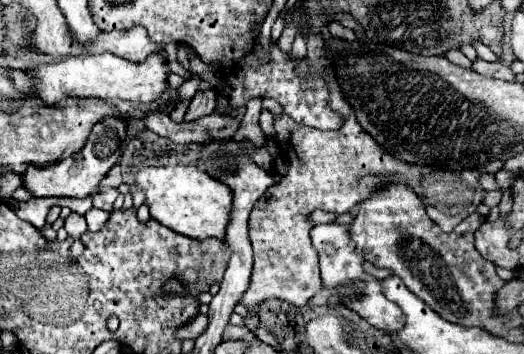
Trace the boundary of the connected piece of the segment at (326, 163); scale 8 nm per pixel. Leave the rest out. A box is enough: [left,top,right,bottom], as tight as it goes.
[240,31,484,309]

